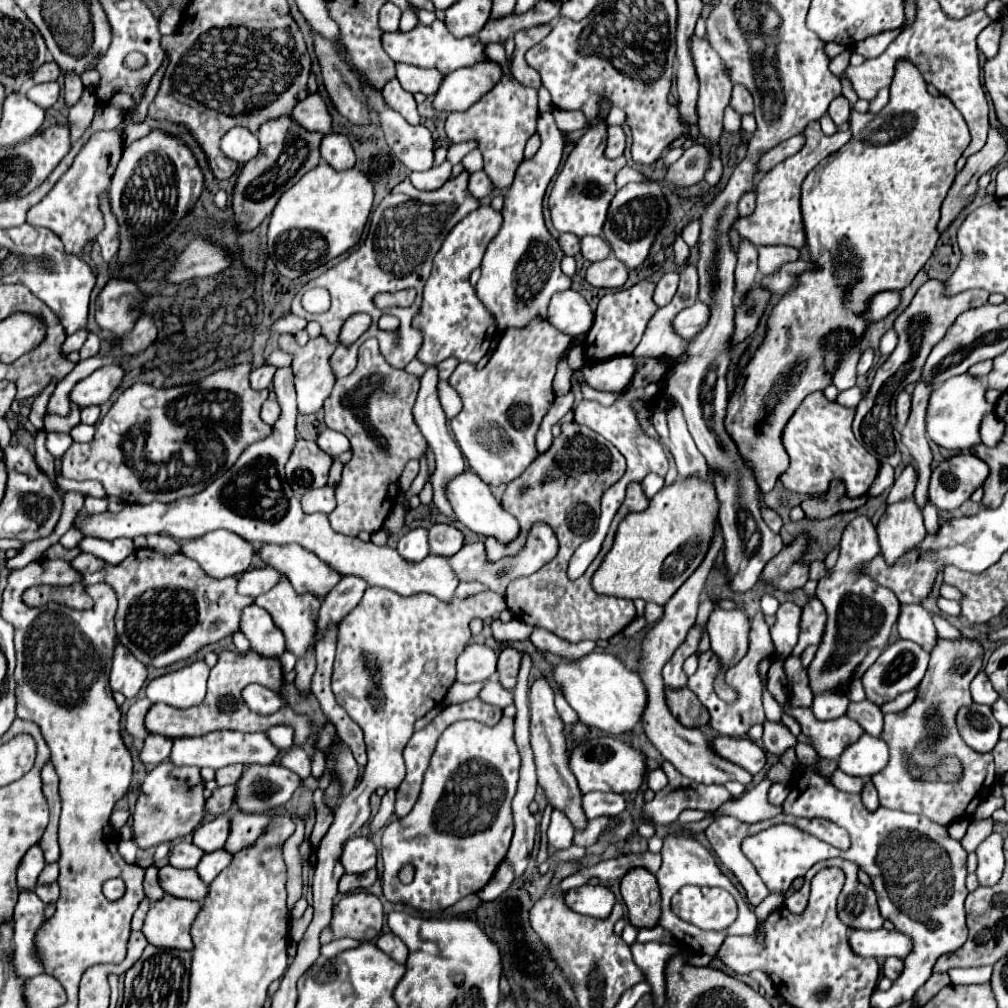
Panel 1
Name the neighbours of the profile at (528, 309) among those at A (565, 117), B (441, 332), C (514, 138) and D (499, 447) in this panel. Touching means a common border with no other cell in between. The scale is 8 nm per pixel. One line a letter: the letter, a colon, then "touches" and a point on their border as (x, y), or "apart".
A: touches (555, 123)
B: touches (485, 307)
C: touches (514, 176)
D: touches (524, 326)

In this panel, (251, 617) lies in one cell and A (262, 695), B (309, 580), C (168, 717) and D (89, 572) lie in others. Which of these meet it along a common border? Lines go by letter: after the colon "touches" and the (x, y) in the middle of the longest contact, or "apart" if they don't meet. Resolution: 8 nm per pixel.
A: apart
B: apart
C: touches (262, 654)
D: touches (241, 614)

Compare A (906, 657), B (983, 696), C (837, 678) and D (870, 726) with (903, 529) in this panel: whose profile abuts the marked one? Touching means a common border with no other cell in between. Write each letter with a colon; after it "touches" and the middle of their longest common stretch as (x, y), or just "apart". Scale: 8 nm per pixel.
A: apart
B: apart
C: touches (877, 540)
D: apart

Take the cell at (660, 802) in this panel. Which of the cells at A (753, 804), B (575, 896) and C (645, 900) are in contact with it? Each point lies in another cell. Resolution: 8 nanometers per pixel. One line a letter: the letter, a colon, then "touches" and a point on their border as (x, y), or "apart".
A: touches (722, 806)
B: apart
C: apart

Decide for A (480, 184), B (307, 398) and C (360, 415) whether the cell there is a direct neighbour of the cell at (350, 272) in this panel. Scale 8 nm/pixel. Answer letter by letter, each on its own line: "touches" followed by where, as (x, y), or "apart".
A: touches (469, 189)
B: touches (332, 355)
C: touches (358, 356)

